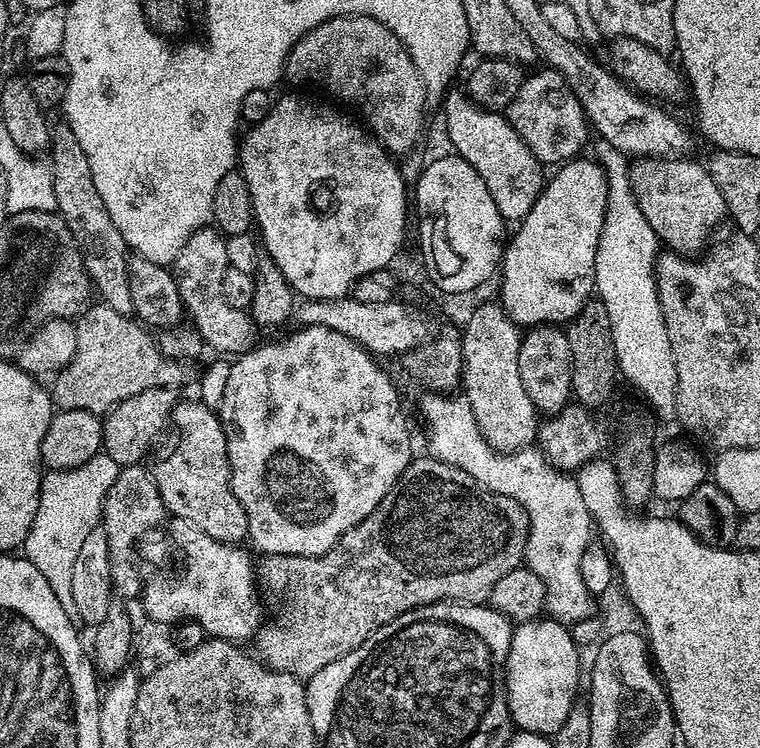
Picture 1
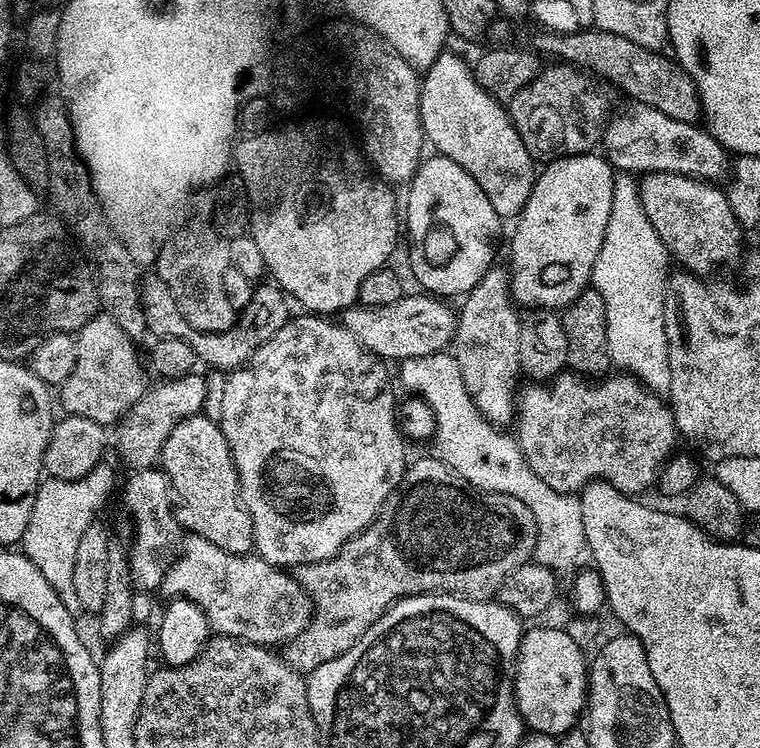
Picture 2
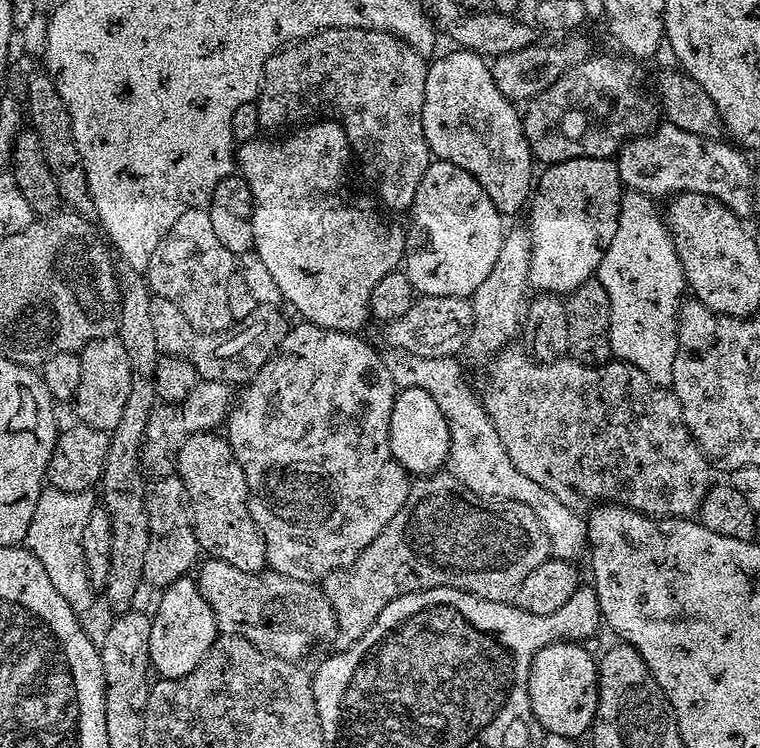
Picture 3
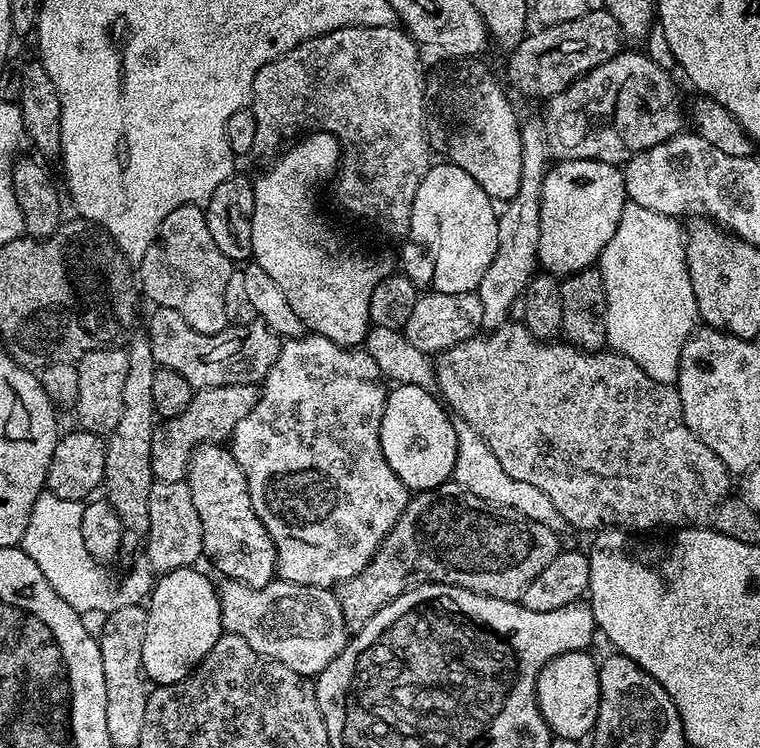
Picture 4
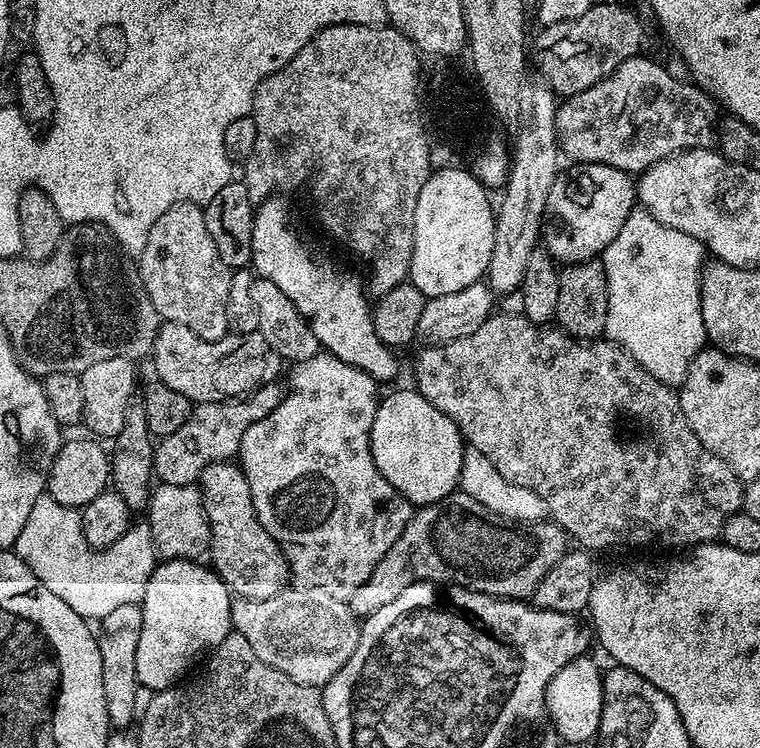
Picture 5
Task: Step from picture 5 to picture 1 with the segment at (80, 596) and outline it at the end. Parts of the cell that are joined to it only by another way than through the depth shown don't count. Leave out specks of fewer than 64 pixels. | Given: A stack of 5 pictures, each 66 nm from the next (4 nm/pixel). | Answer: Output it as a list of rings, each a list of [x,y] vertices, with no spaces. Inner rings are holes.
[[[101,454],[90,458],[90,462],[82,462],[82,466],[78,466],[74,470],[62,470],[61,472],[48,470],[41,475],[37,510],[30,526],[30,534],[22,545],[22,552],[29,562],[40,571],[42,578],[46,578],[46,582],[50,582],[50,590],[54,590],[54,598],[58,598],[65,606],[72,603],[70,574],[74,566],[74,558],[78,554],[82,542],[86,539],[86,534],[90,534],[90,530],[94,530],[101,523],[104,515],[104,495],[108,493],[110,486],[114,486],[120,469],[121,465],[116,464],[114,458]]]

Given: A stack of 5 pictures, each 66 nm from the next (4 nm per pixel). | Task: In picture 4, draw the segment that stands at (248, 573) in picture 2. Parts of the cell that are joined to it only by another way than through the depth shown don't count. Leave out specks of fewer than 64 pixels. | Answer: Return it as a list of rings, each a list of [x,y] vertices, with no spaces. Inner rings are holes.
[[[224,578],[219,581],[218,591],[220,594],[220,609],[222,610],[224,631],[230,634],[238,634],[238,638],[246,638],[246,642],[250,642],[250,646],[254,646],[257,654],[266,660],[282,662],[282,666],[290,666],[290,670],[294,670],[299,676],[307,676],[309,678],[319,676],[322,670],[326,670],[326,666],[330,666],[330,662],[334,662],[334,658],[338,658],[338,654],[342,654],[342,650],[349,642],[350,629],[348,623],[344,621],[344,615],[340,609],[340,602],[335,591],[327,588],[315,588],[314,586],[302,586],[301,584],[295,584],[289,580],[281,580],[279,578],[272,579],[266,586],[261,588],[251,588],[237,580]]]

